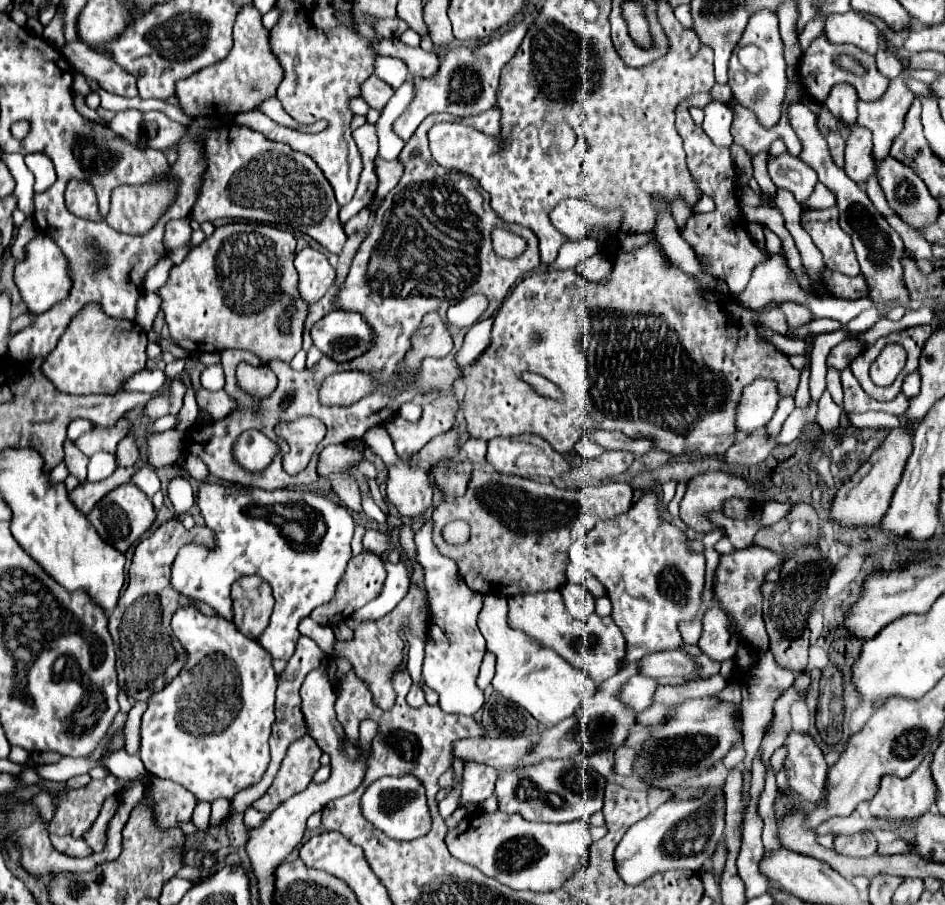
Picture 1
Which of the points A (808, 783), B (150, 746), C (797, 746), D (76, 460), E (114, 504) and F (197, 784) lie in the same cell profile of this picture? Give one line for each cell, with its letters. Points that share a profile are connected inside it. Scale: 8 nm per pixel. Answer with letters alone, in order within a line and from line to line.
A C
B F
D
E

